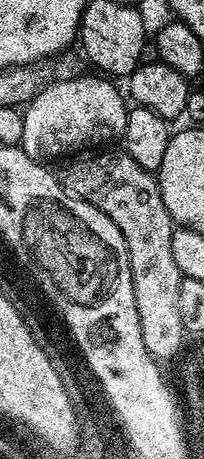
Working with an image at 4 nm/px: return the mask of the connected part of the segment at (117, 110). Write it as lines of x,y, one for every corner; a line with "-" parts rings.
97,78
62,79
59,83
47,83
33,101
25,104
24,137
20,150
28,153
28,157
45,161
58,159
69,151
85,152
113,144
110,143
113,139
121,140
126,128
127,96
123,92
122,96
107,78

